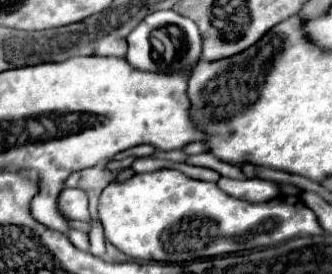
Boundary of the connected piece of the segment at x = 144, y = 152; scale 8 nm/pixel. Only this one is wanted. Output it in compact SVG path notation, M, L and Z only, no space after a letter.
M143 144L143 146L135 146L135 148L129 148L129 150L119 152L119 154L115 156L115 160L123 160L123 158L127 158L127 156L135 156L135 158L139 158L139 156L151 156L153 152L155 152L155 148Z

